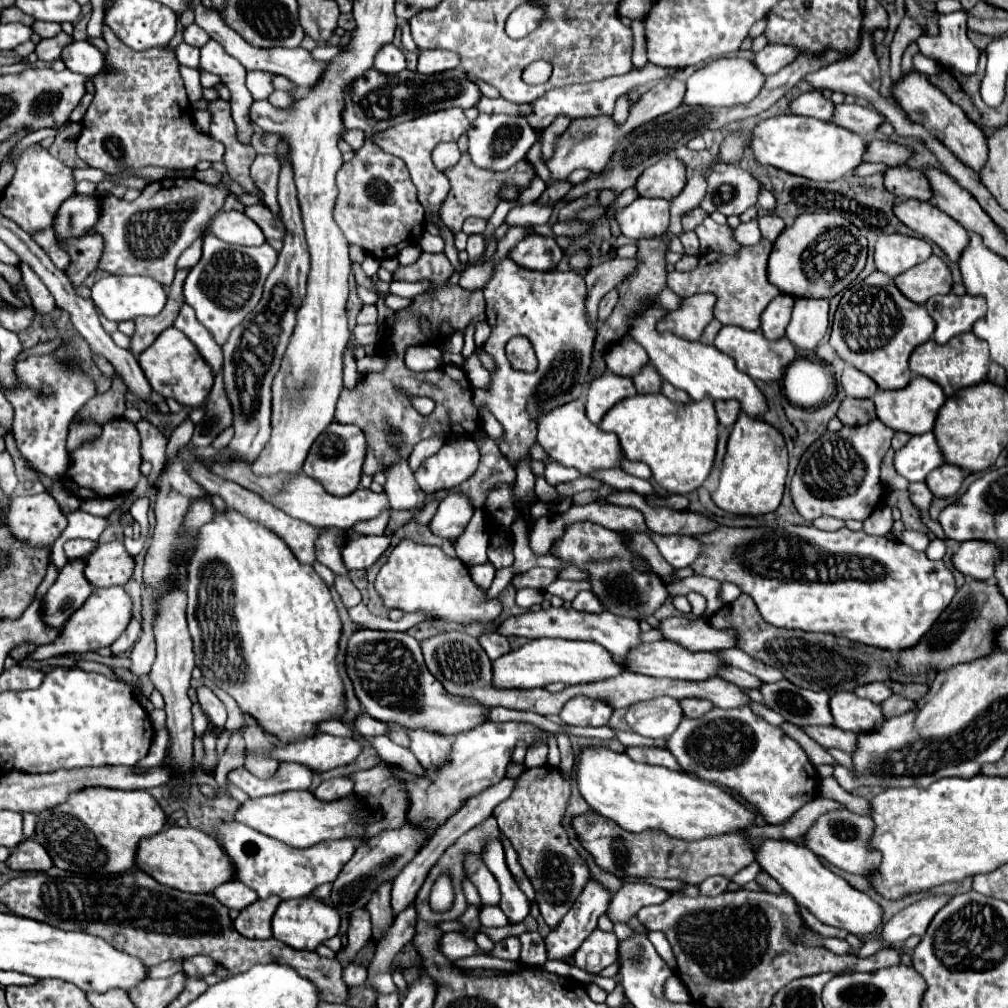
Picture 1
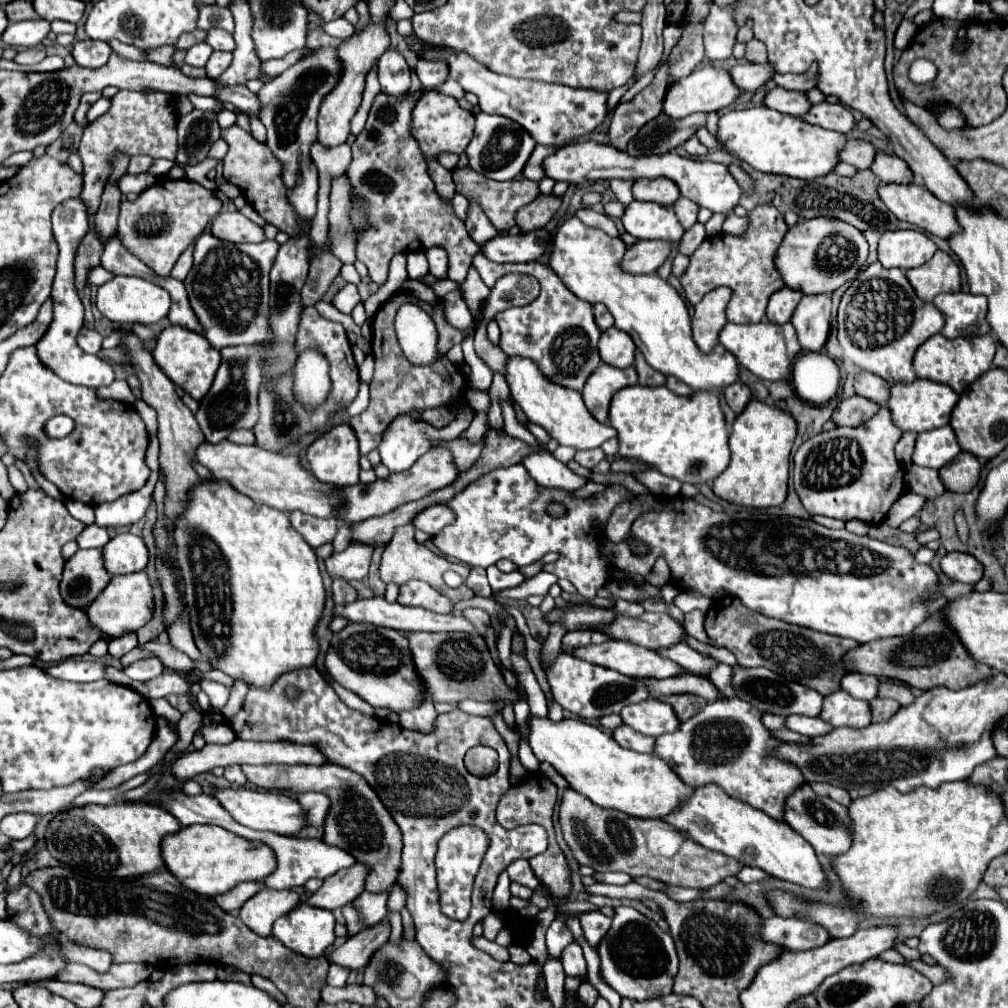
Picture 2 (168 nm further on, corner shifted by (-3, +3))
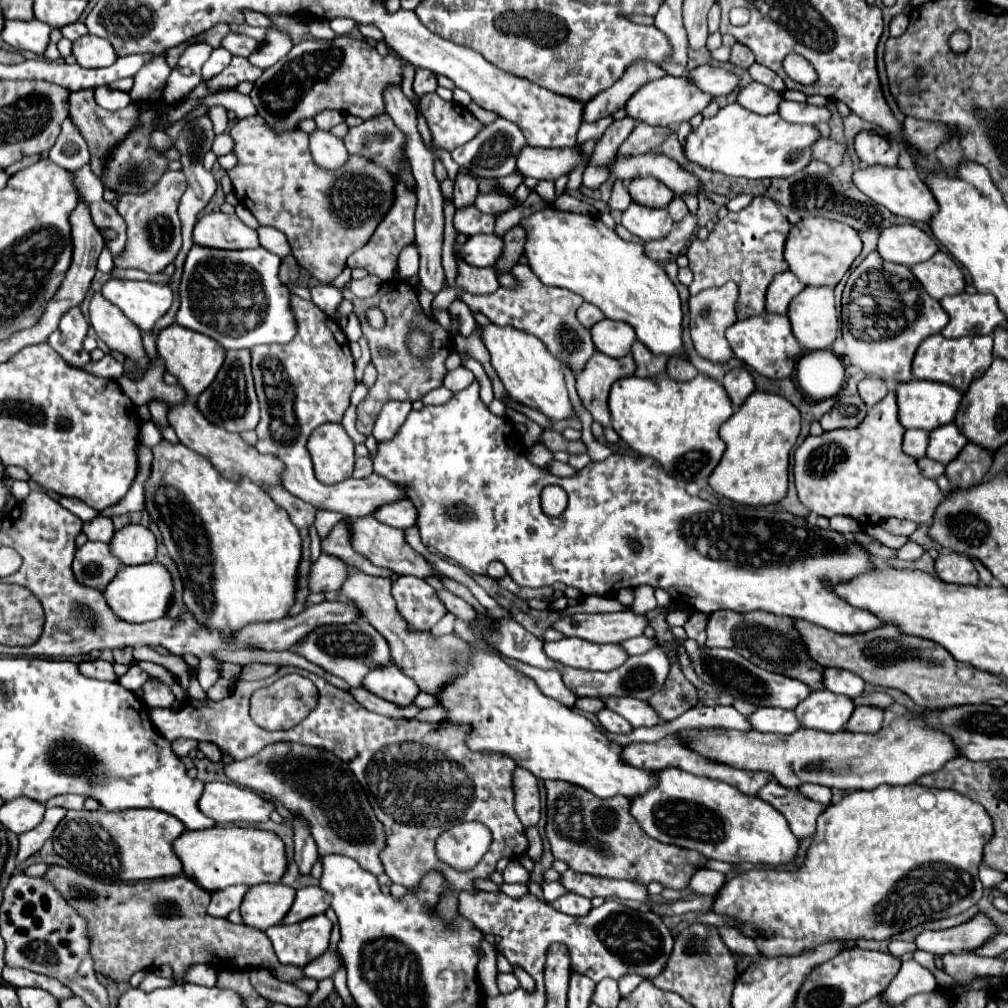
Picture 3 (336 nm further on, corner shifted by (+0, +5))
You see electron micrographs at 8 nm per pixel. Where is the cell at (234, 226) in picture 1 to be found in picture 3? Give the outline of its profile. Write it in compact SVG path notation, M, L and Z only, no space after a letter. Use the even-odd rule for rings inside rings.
M221 211L201 216L193 228L193 244L217 250L257 248L257 230L245 225L235 213Z

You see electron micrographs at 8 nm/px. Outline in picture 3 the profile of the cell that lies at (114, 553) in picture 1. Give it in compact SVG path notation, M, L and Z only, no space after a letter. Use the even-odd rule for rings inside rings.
M129 524L115 532L111 540L111 552L125 564L147 564L155 560L157 540L155 534L141 524Z

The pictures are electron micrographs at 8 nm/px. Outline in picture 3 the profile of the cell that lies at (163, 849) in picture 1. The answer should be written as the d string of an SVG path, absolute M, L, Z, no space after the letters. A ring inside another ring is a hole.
M213 826L199 832L185 830L173 846L183 862L185 876L195 880L207 892L223 890L233 884L277 884L287 870L285 844L275 832L269 830L249 826Z

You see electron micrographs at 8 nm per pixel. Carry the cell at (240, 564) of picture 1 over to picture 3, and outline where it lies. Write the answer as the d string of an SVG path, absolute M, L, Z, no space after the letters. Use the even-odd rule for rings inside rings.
M161 440L157 446L153 446L151 474L145 482L145 510L163 534L163 542L169 550L169 556L175 560L177 568L181 572L181 578L183 578L185 606L189 606L189 612L195 614L195 618L199 618L199 622L203 622L205 626L223 630L223 632L233 632L233 630L247 626L249 622L281 620L289 614L289 608L295 602L295 578L297 578L297 566L299 566L299 560L301 560L301 536L299 536L297 526L289 520L289 514L281 506L277 506L261 486L253 484L247 478L243 478L241 482L227 480L211 466L211 462L207 462L207 458L199 458L199 454L195 454L193 450L189 450L183 444L171 444L169 440Z

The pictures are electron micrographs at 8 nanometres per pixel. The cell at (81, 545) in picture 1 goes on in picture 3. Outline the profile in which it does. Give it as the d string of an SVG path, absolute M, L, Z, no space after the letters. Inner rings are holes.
M95 516L93 520L83 524L83 532L87 534L89 540L101 540L101 542L111 542L115 528L113 528L113 520L107 516Z

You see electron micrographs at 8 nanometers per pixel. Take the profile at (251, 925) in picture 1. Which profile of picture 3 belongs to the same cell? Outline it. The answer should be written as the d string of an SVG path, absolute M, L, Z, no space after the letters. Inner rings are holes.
M257 884L249 888L241 904L241 916L247 926L267 930L279 924L295 900L295 890L285 884Z

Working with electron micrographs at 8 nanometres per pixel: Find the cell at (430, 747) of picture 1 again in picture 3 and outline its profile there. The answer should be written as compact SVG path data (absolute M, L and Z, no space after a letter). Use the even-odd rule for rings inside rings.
M395 662L373 668L363 678L363 688L375 696L381 696L383 700L389 700L401 706L409 706L413 698L419 694L419 688L415 686L415 682L409 676L405 676Z

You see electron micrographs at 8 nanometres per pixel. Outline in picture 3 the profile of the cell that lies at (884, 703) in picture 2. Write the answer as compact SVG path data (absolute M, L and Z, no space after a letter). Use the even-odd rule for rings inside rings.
M857 706L843 730L847 730L847 732L875 734L875 732L881 730L881 722L883 722L883 708Z

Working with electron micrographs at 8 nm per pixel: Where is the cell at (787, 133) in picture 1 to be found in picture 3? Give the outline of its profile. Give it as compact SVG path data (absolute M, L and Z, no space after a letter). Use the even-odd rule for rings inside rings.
M751 82L749 86L739 90L737 104L727 104L719 108L715 116L703 118L699 128L691 130L683 146L685 156L705 170L751 180L785 178L803 170L811 162L811 144L819 140L819 132L815 126L809 124L803 126L783 122L779 114L773 114L779 102L781 102L779 92L763 84Z

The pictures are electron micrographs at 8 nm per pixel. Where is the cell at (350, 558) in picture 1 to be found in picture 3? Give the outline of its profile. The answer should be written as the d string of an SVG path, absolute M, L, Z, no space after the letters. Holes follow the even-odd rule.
M321 554L309 572L309 592L335 592L343 586L343 578L347 578L347 564L335 556Z

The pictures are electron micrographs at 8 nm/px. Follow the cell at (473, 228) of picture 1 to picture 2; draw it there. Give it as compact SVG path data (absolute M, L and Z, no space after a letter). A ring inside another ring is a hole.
M454 196L452 208L454 208L454 214L460 216L460 220L466 220L466 216L468 216L468 206L470 206L470 202L468 202L464 196Z

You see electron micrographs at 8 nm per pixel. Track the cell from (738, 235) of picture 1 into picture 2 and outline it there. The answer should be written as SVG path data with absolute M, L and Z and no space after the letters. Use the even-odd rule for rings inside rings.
M730 212L730 214L726 214L724 232L726 234L732 234L732 236L742 236L748 230L748 224L750 224L750 218L748 216L738 218L734 212Z

